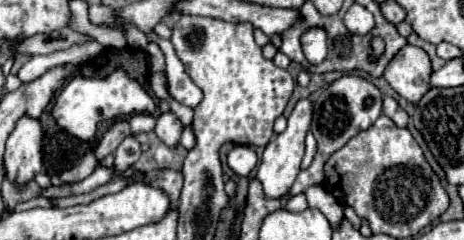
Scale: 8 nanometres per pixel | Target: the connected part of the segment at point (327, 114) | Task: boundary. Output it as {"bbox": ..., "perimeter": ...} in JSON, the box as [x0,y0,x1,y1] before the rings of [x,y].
{"bbox":[288,75,382,195],"perimeter":[[[344,75],[330,83],[320,97],[314,101],[314,117],[312,117],[312,133],[318,141],[318,151],[314,155],[312,165],[306,171],[300,171],[296,177],[296,183],[290,187],[288,195],[304,193],[312,185],[324,185],[324,165],[328,157],[344,147],[352,137],[358,135],[358,131],[368,129],[378,117],[382,115],[382,95],[376,89],[374,83],[370,83],[364,77],[358,75]]]}

